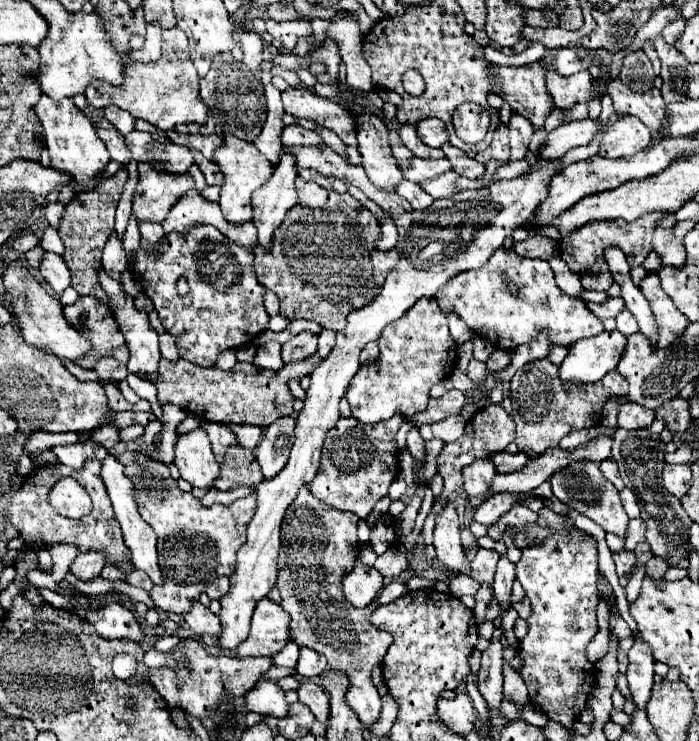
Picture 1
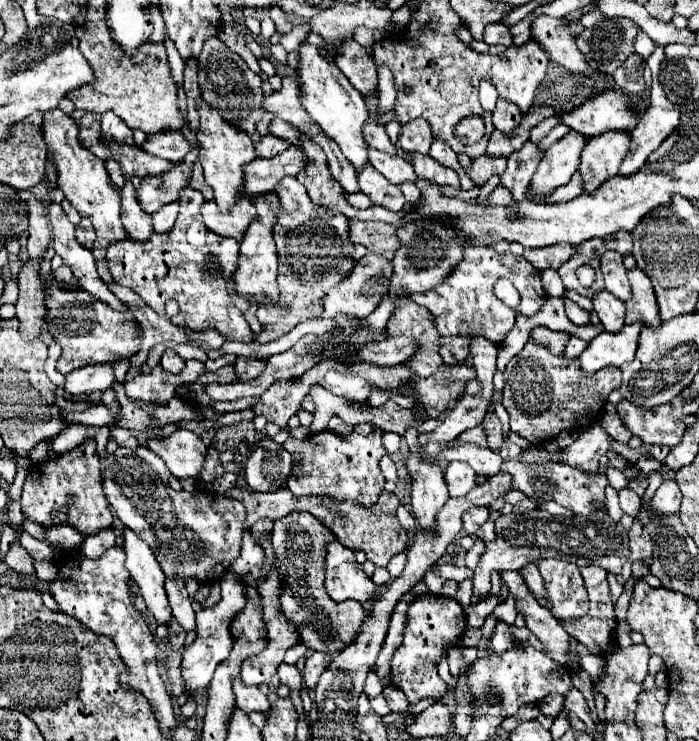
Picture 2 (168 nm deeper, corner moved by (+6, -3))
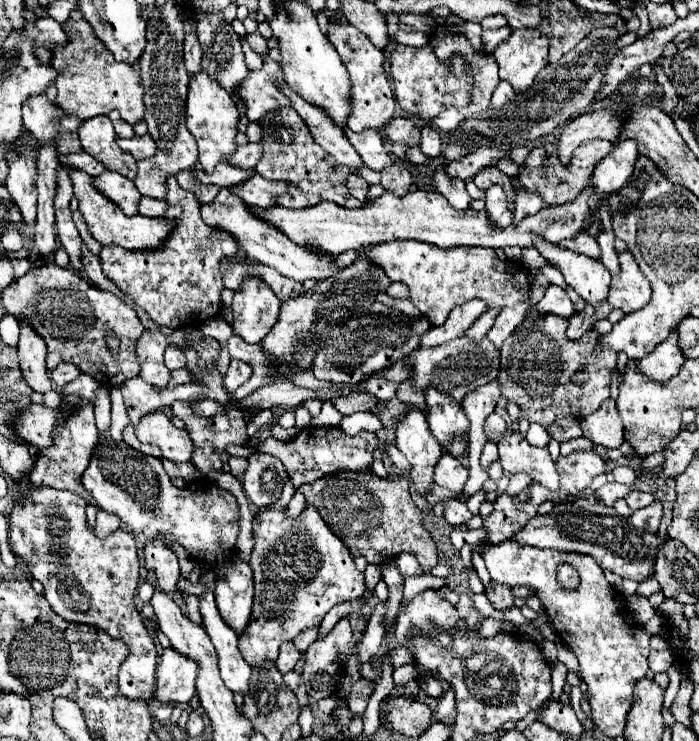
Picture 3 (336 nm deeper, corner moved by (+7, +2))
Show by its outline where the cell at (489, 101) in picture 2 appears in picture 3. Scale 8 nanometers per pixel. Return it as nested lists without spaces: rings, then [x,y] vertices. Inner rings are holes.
[[[467,22],[465,29],[465,36],[471,42],[472,46],[476,48],[476,50],[481,55],[489,55],[487,51],[484,49],[481,39],[482,28],[480,24],[474,22]]]

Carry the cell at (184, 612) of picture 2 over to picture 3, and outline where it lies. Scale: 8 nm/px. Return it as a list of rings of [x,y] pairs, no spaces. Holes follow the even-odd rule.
[[[147,544],[145,546],[145,568],[155,572],[159,586],[167,594],[179,592],[177,584],[179,584],[181,572],[179,572],[179,562],[173,550],[169,550],[163,544]]]

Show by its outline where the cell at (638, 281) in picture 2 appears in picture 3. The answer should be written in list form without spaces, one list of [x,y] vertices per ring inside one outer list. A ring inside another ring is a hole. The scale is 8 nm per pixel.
[[[619,252],[621,262],[621,278],[613,280],[613,288],[609,290],[609,304],[613,308],[623,310],[625,314],[641,310],[651,298],[651,284],[647,276],[639,270],[631,252]]]

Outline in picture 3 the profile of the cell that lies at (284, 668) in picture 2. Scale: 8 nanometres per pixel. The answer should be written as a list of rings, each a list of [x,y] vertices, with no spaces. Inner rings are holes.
[[[291,642],[289,644],[283,644],[281,646],[281,652],[279,652],[279,658],[277,658],[277,670],[281,674],[291,672],[293,666],[295,666],[295,662],[299,660],[299,656],[301,656],[301,652]]]

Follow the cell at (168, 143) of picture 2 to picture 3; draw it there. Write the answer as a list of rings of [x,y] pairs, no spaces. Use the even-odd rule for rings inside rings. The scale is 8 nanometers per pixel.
[[[145,134],[145,136],[135,136],[135,138],[131,138],[131,140],[121,140],[121,138],[119,138],[117,144],[119,144],[123,150],[131,152],[135,160],[151,158],[151,156],[155,156],[155,152],[157,152],[157,144],[155,144],[155,140],[153,140],[149,134]]]

